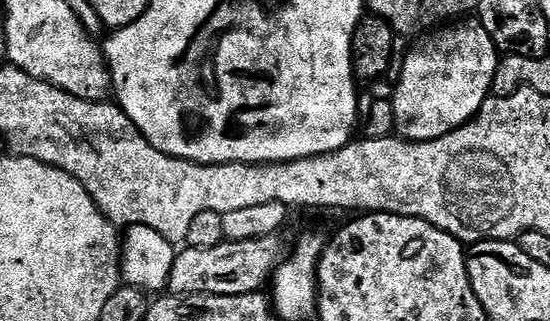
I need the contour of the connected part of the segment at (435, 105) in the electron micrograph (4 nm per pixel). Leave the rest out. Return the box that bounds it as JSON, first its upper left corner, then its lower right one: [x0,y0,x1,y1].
[393,21,501,143]

